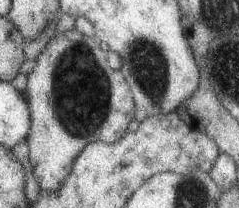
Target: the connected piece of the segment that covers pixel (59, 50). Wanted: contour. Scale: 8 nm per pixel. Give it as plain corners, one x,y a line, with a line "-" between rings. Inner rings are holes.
75,29
63,31
47,41
35,59
35,65
29,74
23,95
29,109
29,135
27,147
29,163
33,167
33,175
37,187
41,191
57,191
67,179
71,165
83,147
93,141
117,143
127,130
127,125
134,119
134,103
131,90
127,87
120,70
111,69
105,59
106,52
99,48
99,41
93,37
82,35

